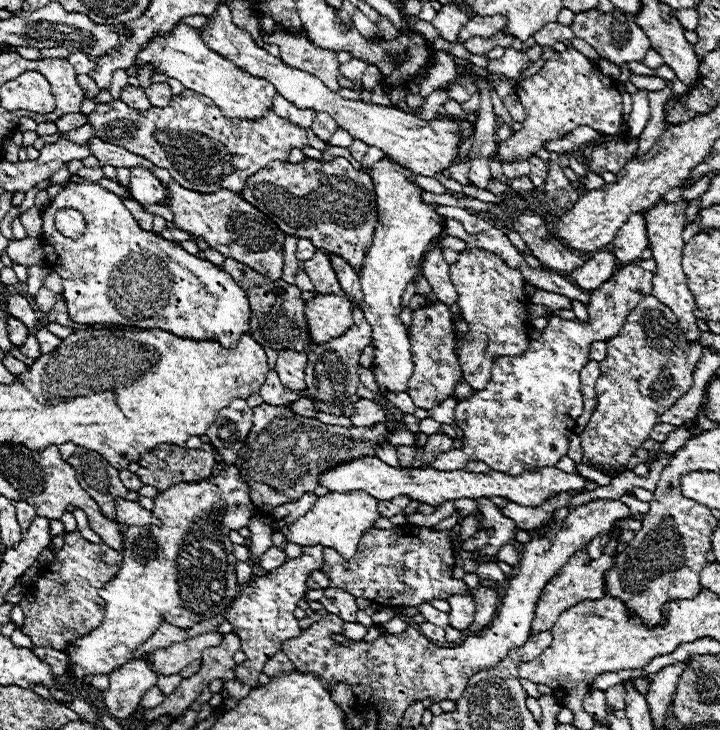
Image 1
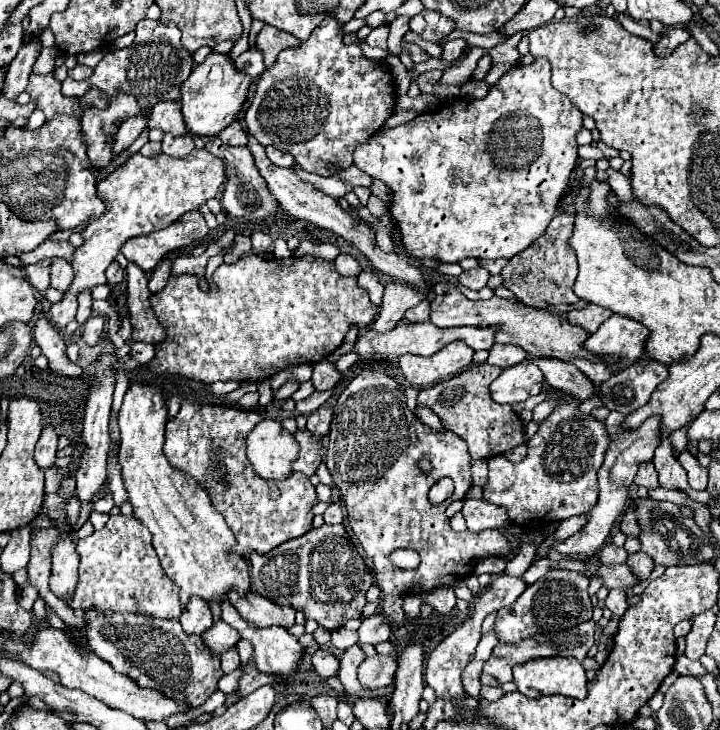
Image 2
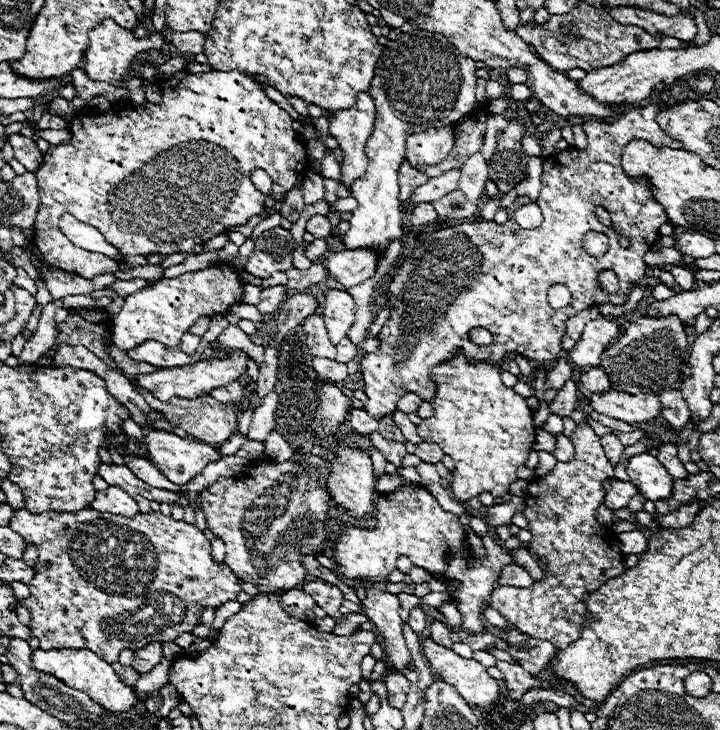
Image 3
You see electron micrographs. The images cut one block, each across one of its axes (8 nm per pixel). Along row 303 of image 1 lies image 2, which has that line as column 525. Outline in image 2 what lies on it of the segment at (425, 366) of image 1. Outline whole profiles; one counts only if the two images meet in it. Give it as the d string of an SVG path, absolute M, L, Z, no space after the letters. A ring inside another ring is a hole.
M472 364L462 374L440 382L436 386L430 386L418 394L418 404L430 408L450 432L458 434L466 440L470 456L484 460L490 456L504 454L506 450L526 442L524 428L520 424L518 414L508 404L496 404L490 398L488 384L496 380L502 374L502 368L490 366L490 364Z

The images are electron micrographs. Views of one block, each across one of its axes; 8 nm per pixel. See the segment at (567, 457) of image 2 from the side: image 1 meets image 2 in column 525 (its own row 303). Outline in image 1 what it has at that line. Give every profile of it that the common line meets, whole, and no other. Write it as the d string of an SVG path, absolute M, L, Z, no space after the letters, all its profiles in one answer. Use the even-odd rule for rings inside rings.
M482 248L460 252L458 260L450 265L450 279L456 292L462 318L470 324L468 336L458 344L458 360L464 380L474 388L486 388L490 380L492 362L498 356L518 356L526 350L528 338L528 300L518 268L508 268L506 262Z

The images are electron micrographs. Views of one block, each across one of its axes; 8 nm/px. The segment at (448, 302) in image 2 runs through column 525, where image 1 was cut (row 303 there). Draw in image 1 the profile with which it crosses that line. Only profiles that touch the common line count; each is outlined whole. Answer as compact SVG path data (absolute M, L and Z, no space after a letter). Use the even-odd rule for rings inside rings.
M316 294L306 302L304 316L310 330L310 340L314 344L324 344L330 338L338 338L354 324L350 300L334 294Z

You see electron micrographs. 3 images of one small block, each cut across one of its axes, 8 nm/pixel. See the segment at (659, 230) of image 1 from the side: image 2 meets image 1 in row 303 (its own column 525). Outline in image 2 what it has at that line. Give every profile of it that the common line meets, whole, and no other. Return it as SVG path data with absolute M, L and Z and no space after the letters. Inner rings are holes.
M566 656L534 658L514 666L514 684L528 698L546 694L586 698L586 672L576 658Z

